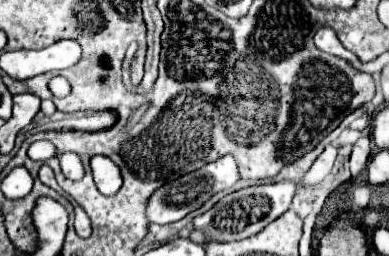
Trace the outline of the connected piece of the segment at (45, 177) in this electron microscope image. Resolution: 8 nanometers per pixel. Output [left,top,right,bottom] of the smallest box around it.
[38,164,60,192]

